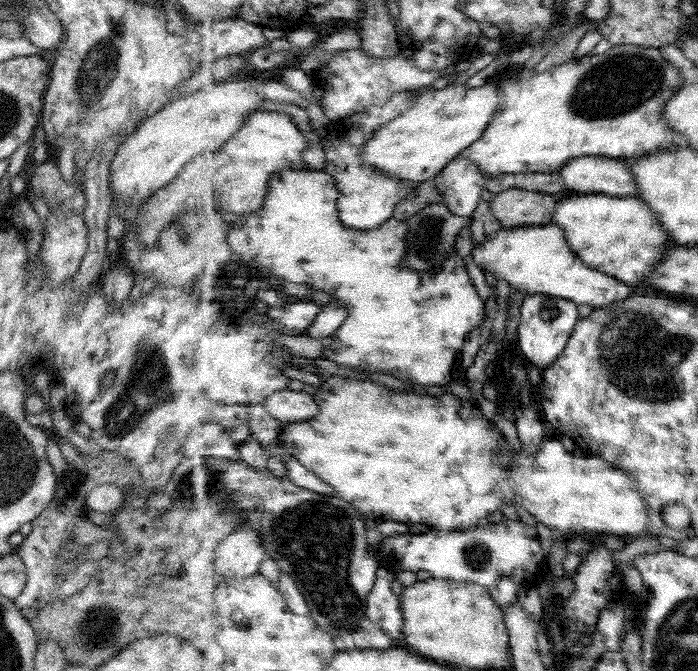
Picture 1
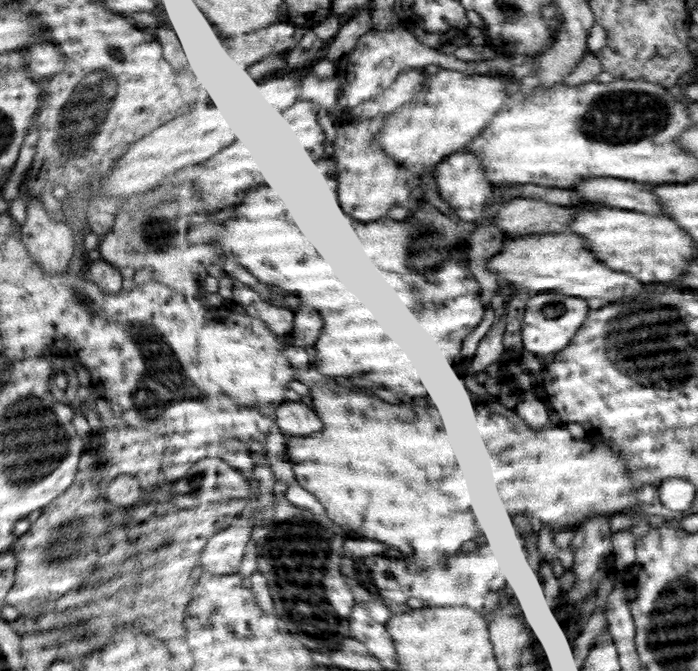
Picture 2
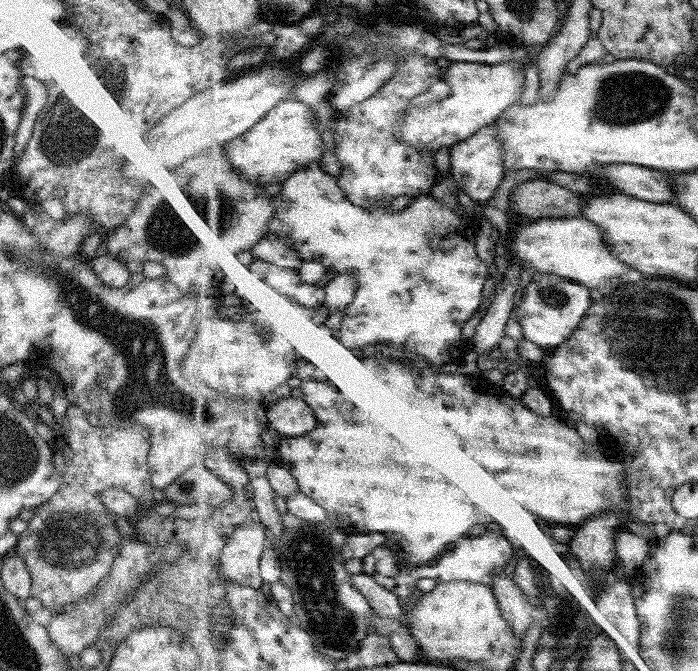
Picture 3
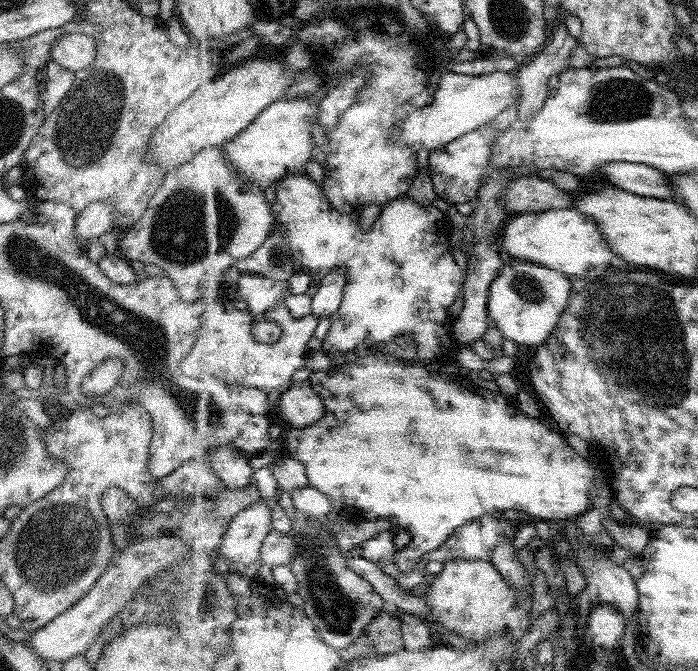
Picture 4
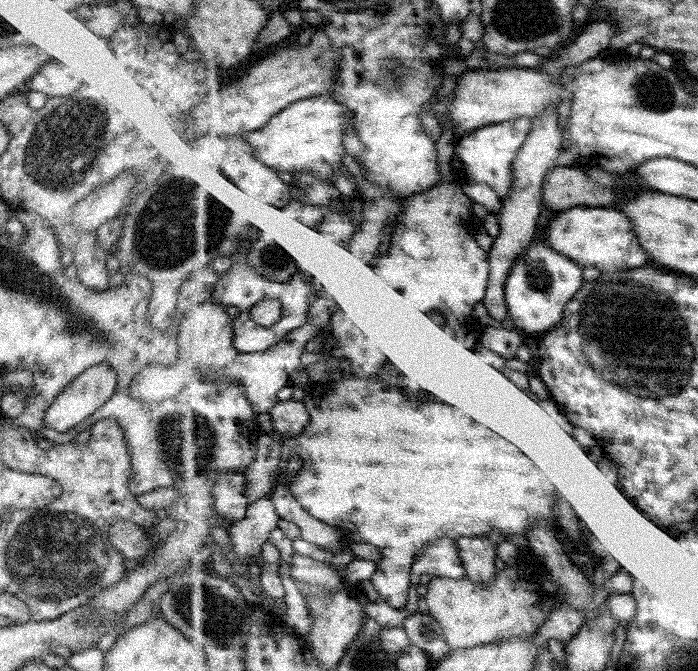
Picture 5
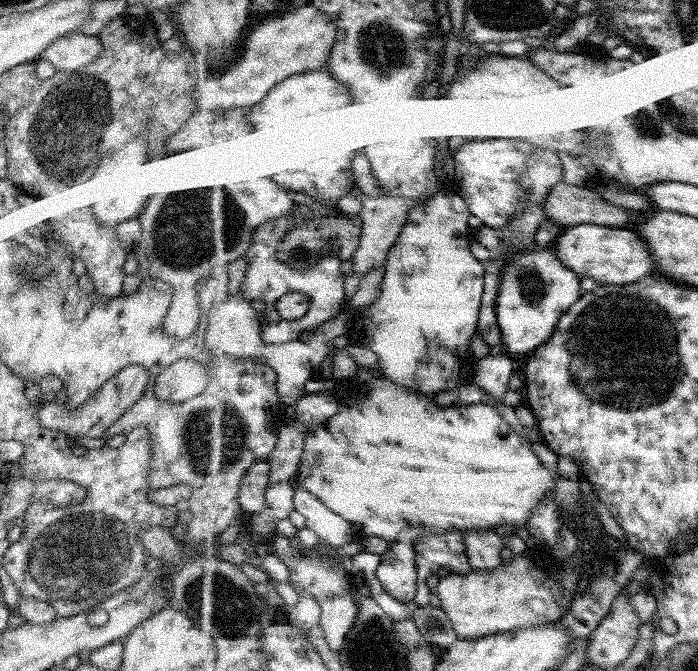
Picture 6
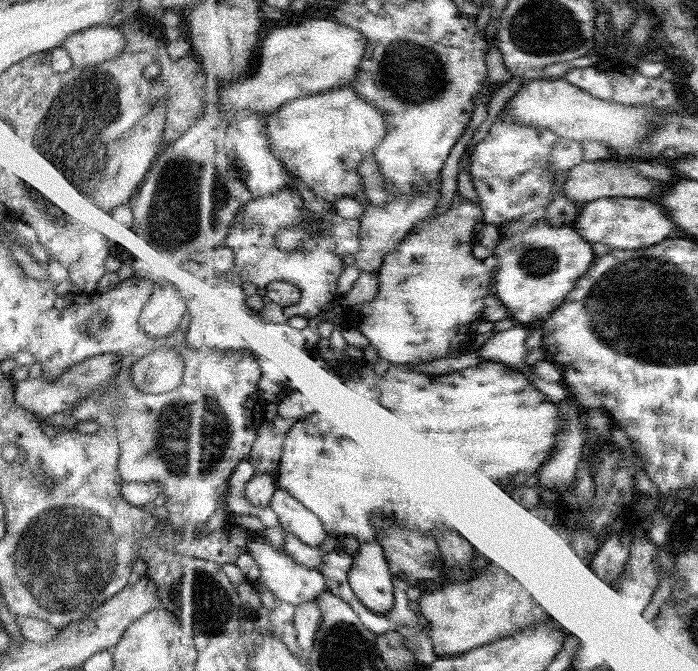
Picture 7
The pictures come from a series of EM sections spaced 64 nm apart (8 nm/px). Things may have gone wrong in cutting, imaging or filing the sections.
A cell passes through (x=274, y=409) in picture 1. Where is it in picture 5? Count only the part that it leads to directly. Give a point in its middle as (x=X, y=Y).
(x=288, y=419)

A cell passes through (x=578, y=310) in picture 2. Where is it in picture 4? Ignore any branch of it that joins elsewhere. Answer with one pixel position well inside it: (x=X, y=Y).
(x=526, y=304)

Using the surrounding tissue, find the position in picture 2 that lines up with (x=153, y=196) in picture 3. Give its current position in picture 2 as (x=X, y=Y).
(x=141, y=201)

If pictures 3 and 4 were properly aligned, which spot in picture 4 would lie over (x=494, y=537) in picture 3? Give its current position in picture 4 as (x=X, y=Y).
(x=504, y=521)

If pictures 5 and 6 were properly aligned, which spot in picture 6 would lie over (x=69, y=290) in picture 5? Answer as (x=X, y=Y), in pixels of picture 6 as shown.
(x=90, y=297)

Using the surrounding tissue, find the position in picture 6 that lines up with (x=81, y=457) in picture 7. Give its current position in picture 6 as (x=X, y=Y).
(x=105, y=469)

